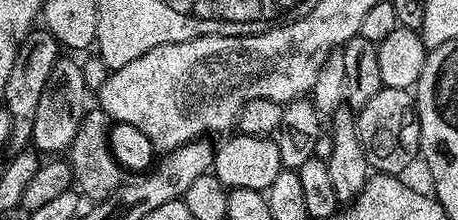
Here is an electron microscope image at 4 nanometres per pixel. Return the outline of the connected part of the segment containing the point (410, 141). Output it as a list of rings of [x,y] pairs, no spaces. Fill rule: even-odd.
[[[384,88],[373,98],[362,101],[357,112],[357,130],[361,150],[368,165],[376,173],[399,176],[420,155],[419,115],[415,112],[415,97],[406,88]]]

